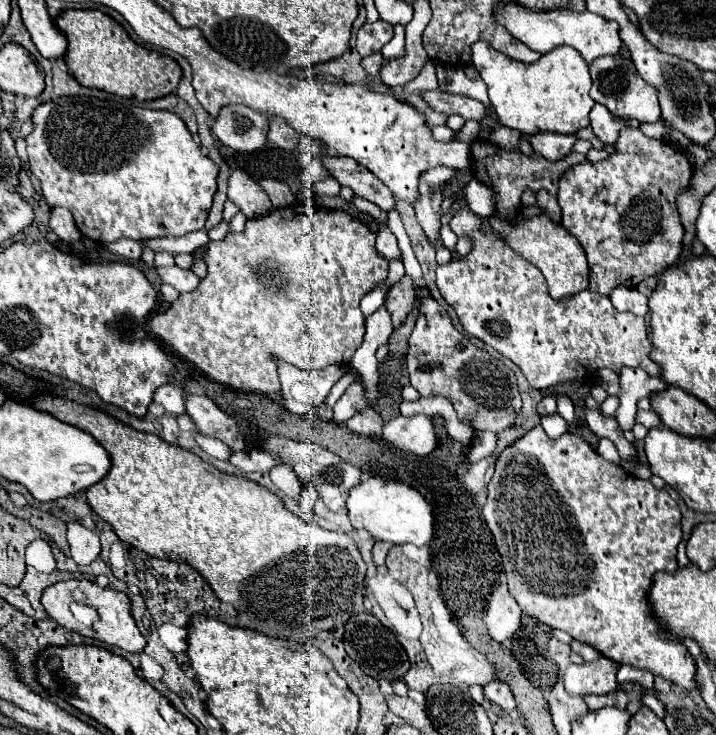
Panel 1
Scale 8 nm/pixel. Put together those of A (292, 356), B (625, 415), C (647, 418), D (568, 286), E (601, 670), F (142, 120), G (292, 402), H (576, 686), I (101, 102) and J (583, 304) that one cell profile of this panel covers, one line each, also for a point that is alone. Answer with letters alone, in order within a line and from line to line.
A
B
C
D
E H
F I
G
J

